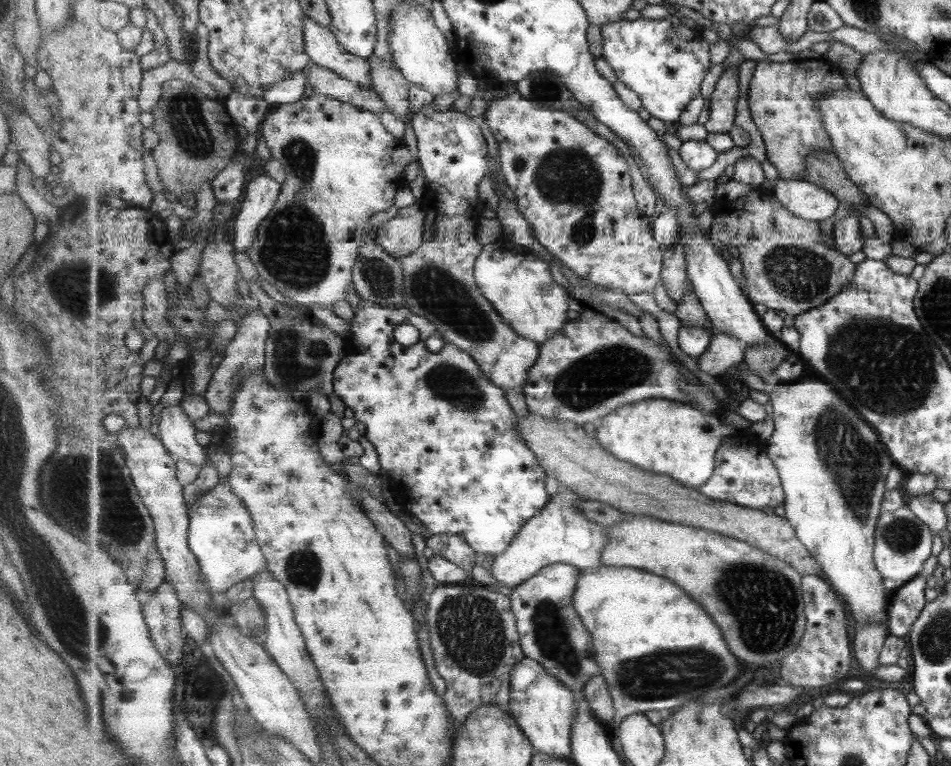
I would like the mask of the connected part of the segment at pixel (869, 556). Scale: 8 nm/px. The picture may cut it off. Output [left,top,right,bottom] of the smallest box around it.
[762,378,894,633]

